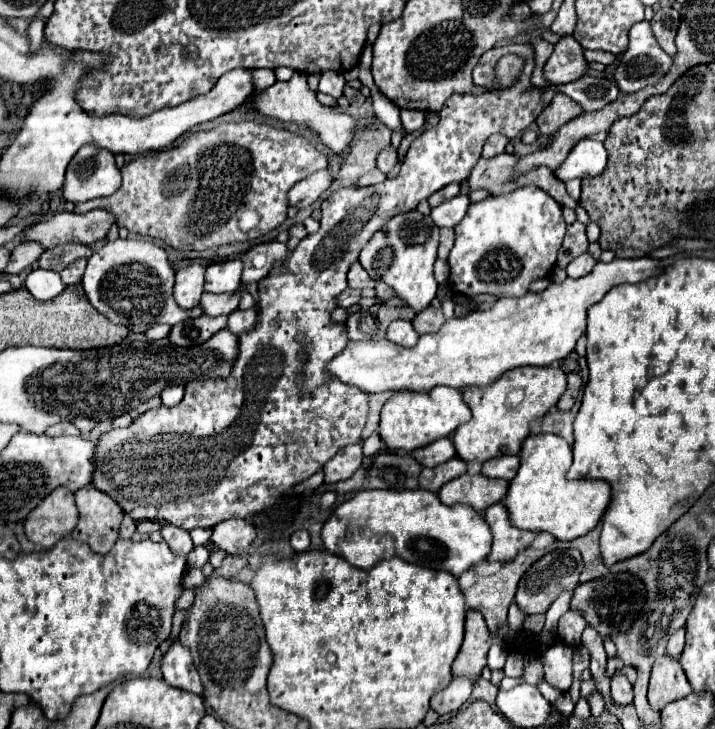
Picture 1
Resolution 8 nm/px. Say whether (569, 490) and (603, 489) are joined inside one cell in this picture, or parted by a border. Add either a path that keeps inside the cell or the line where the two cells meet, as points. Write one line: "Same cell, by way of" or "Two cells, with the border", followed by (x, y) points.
Same cell, by way of (586, 490)

